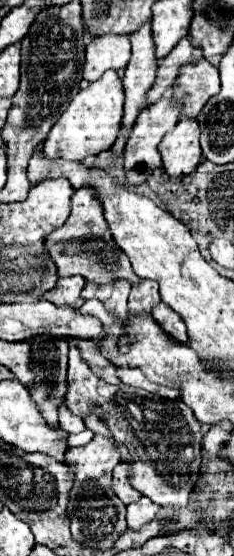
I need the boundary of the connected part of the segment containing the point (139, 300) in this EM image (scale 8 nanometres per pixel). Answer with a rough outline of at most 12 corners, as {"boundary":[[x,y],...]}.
{"boundary":[[141,279],[131,287],[129,313],[159,303],[157,283]]}

